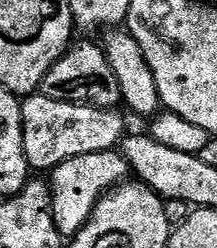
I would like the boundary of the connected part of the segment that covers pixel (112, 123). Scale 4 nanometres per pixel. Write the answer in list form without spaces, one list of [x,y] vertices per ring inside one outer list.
[[[30,95],[22,101],[24,155],[31,170],[52,171],[68,159],[80,155],[96,155],[100,151],[117,150],[127,136],[126,121],[118,109],[97,109],[91,105],[73,105],[67,101]]]

